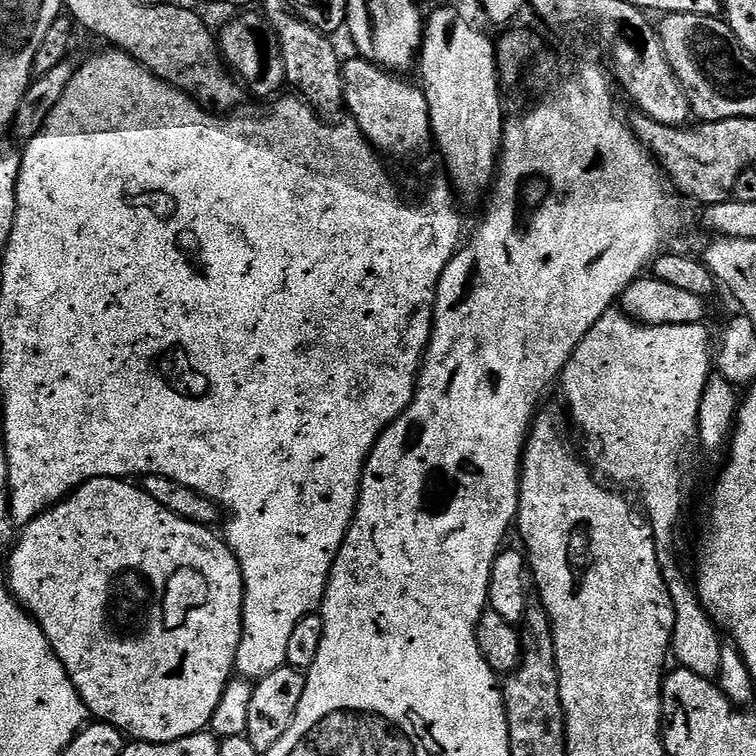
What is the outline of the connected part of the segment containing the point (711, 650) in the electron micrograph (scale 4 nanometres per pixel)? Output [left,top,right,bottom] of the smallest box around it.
[656,534,722,681]

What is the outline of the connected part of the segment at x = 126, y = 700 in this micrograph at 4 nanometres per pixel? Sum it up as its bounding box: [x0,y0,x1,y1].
[7,476,244,744]

